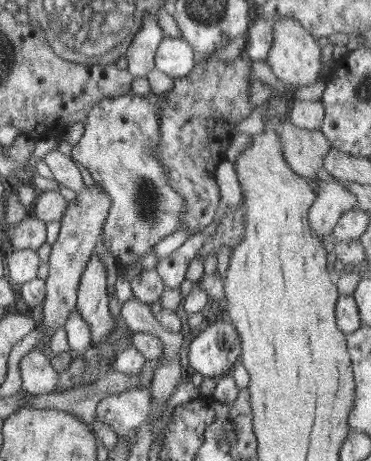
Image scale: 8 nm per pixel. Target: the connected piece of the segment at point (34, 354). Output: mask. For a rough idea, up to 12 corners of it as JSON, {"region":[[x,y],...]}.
{"region":[[31,349],[20,360],[21,388],[52,393],[58,372],[50,356]]}

